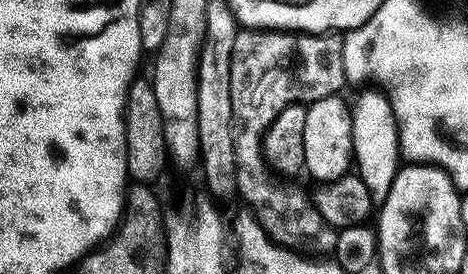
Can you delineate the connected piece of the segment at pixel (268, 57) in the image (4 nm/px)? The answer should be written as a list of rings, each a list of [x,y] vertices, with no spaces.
[[[244,28],[238,30],[236,35],[235,45],[232,49],[232,59],[231,59],[231,95],[232,95],[232,117],[233,117],[233,127],[234,127],[234,143],[236,145],[236,161],[237,161],[237,192],[240,199],[247,201],[254,208],[251,208],[255,212],[255,217],[257,221],[261,224],[262,228],[272,240],[281,247],[286,247],[289,250],[298,253],[308,253],[313,257],[325,257],[328,253],[336,252],[337,250],[337,231],[333,228],[330,223],[328,223],[325,218],[317,210],[314,209],[312,200],[305,194],[295,193],[293,191],[283,191],[273,187],[272,183],[267,181],[268,170],[264,165],[264,158],[262,153],[263,147],[263,136],[268,131],[270,124],[277,119],[278,113],[283,109],[299,105],[308,105],[314,103],[316,100],[321,100],[323,97],[329,95],[338,94],[342,89],[341,86],[346,86],[347,80],[344,73],[344,45],[342,43],[342,36],[337,33],[294,33],[294,32],[282,32],[275,29],[252,29]]]

